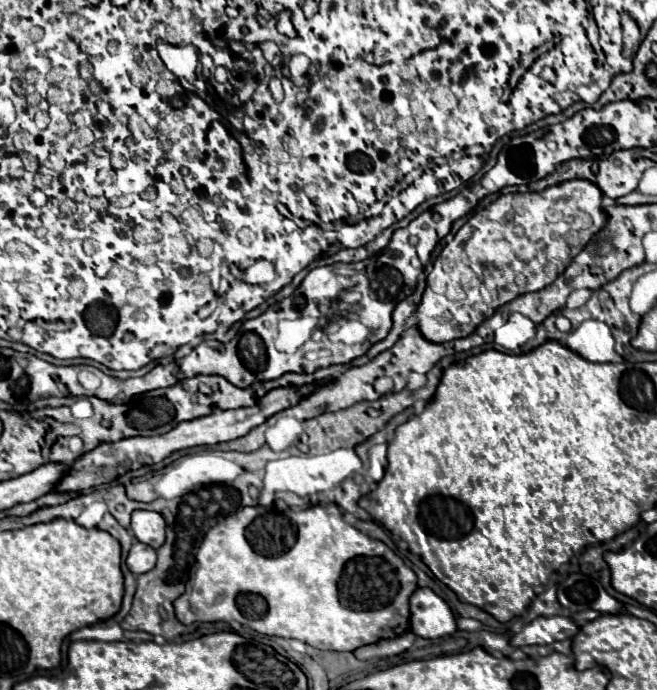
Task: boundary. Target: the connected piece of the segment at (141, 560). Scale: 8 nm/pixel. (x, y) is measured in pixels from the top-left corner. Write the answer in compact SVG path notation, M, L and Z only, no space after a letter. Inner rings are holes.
M134 542L130 548L130 554L126 558L128 568L132 570L132 574L144 574L148 570L152 570L152 566L156 566L156 550L150 548L148 544L142 542Z

